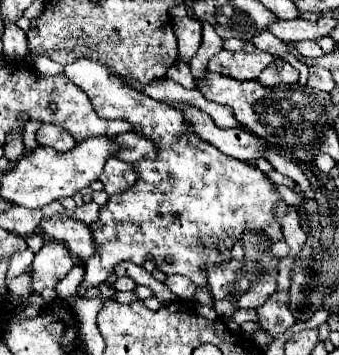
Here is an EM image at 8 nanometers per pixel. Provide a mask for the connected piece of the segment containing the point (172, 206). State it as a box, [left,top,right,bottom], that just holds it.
[65,55,283,289]

